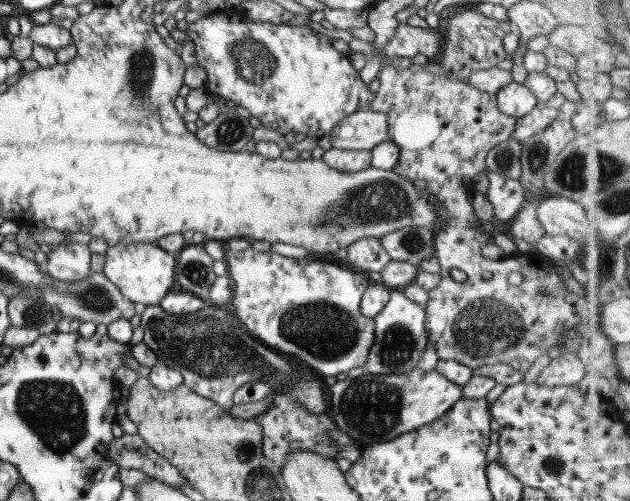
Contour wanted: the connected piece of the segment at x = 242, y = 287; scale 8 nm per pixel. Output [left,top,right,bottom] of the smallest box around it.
[225,245,375,378]

